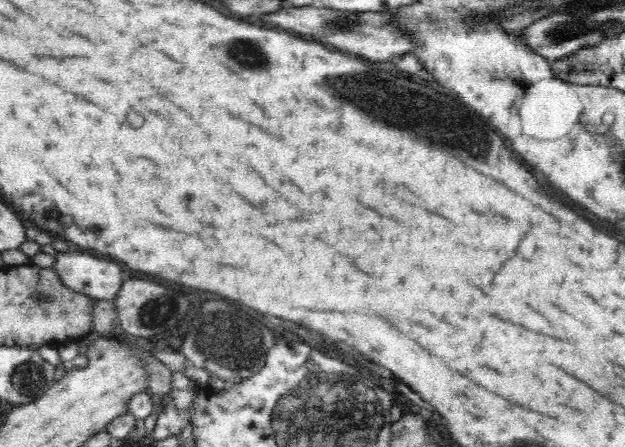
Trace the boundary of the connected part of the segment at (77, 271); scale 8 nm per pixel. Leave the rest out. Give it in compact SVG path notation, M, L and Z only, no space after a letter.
M85 251L57 252L52 268L61 281L77 293L113 301L122 288L123 270L117 263L85 255Z

